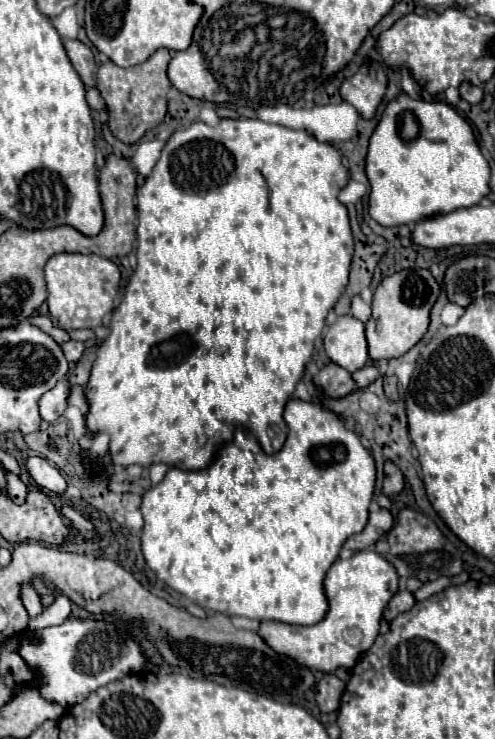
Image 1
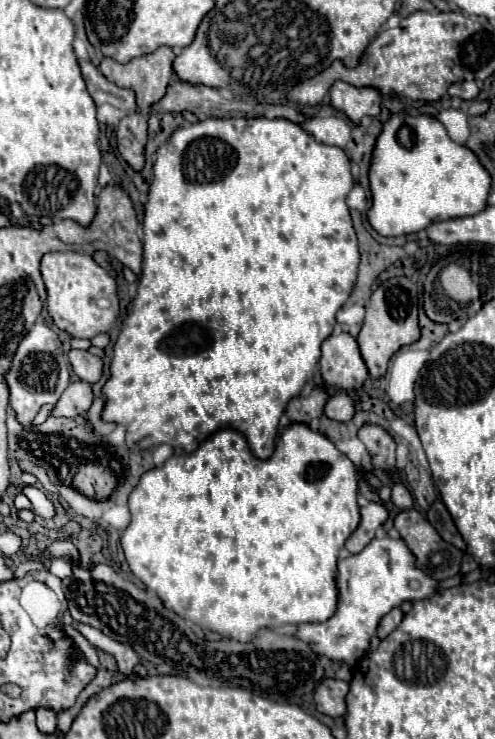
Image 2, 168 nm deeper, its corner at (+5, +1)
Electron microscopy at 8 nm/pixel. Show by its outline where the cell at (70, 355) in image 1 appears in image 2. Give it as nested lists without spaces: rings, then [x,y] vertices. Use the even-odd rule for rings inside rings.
[[[73,349],[69,353],[69,361],[71,361],[71,367],[73,371],[77,373],[77,377],[81,381],[87,381],[87,383],[97,383],[101,379],[101,373],[103,373],[103,361],[95,355],[91,355],[89,351],[77,351]]]

